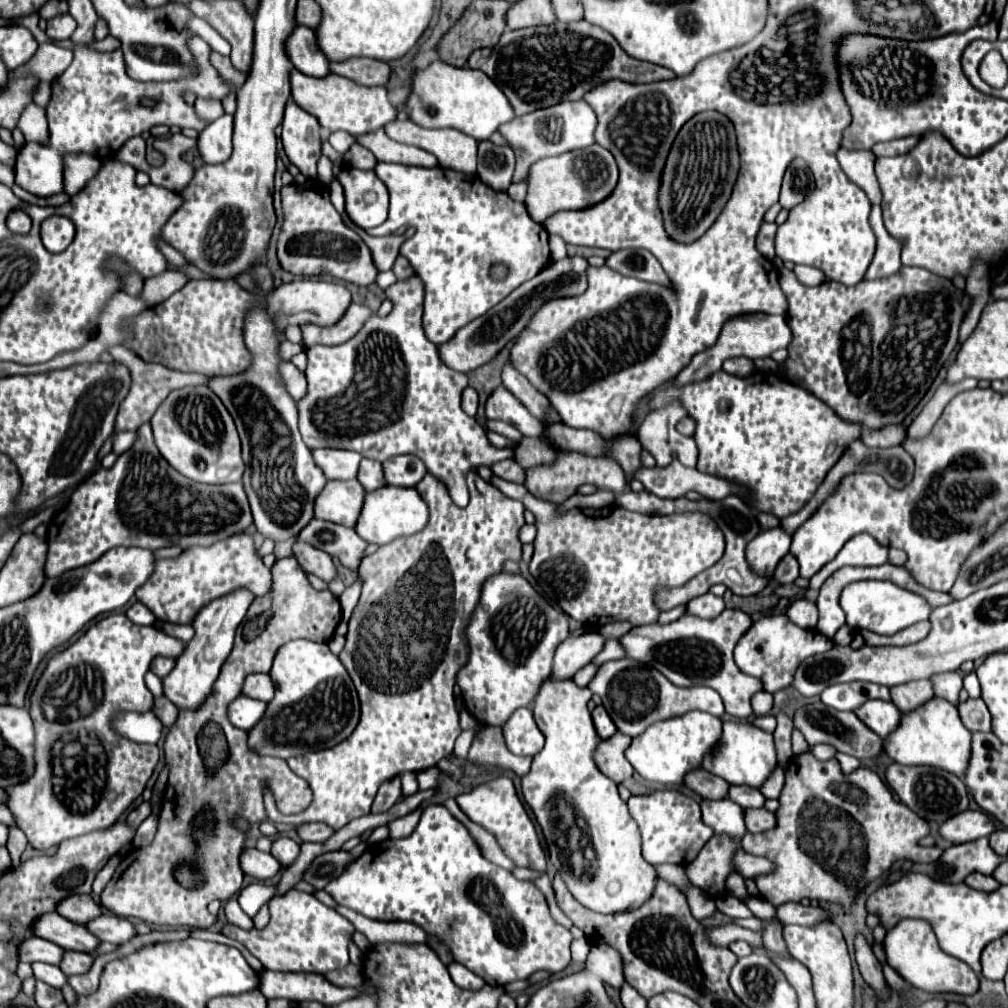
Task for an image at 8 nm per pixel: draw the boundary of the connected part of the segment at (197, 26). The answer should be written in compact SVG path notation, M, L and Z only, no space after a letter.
M193 19L191 21L191 29L195 29L195 33L199 33L209 45L211 45L211 49L213 51L217 51L217 53L221 53L221 55L229 55L231 53L231 45L209 25L209 23L205 23L203 19Z

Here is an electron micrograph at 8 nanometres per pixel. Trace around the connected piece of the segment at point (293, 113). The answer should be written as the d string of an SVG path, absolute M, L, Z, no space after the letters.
M293 99L285 105L283 117L283 147L289 161L299 167L299 171L313 179L317 177L317 161L321 157L321 127L319 121L303 111Z

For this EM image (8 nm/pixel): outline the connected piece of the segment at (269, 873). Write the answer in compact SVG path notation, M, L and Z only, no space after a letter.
M245 849L241 853L241 869L259 879L259 881L265 881L265 879L271 879L279 873L281 865L277 863L277 859L269 853L261 853L257 849Z

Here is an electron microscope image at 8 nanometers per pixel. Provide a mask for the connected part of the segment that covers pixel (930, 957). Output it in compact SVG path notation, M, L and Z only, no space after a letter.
M901 919L893 929L887 931L885 941L887 963L913 987L929 993L961 993L973 995L979 989L979 977L963 961L947 955L933 933L933 927L923 919Z

